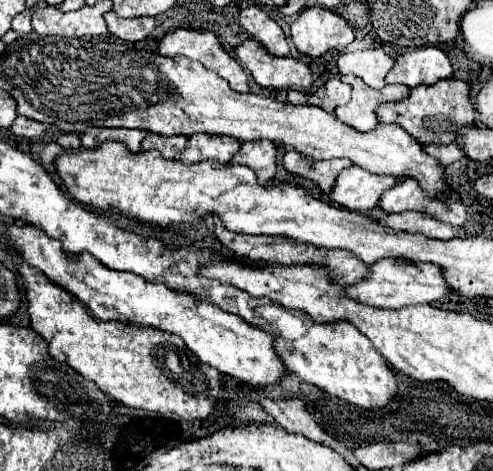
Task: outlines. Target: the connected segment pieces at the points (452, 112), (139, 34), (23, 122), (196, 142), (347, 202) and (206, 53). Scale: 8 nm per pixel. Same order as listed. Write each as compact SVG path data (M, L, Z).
M445 78L433 86L417 86L409 92L409 98L395 104L381 104L377 116L385 124L397 124L409 132L421 146L427 144L453 144L459 138L459 130L475 124L475 108L469 100L471 88L457 78Z
M113 12L105 14L105 22L111 34L125 42L139 42L151 34L155 28L155 18L153 16L141 16L141 18L121 18Z
M19 116L17 122L13 122L11 132L15 136L31 140L31 138L39 138L39 136L45 134L45 124L37 122L37 120L31 120L31 118L25 118L25 116Z
M193 134L189 138L189 146L185 154L181 154L181 162L201 162L201 160L219 160L231 162L231 158L239 152L241 142L229 136L213 136L213 134Z
M349 166L339 174L331 200L349 210L371 210L379 204L383 192L399 182L395 176L375 176L359 166Z
M177 28L175 32L167 34L161 42L157 52L161 56L187 56L191 60L201 62L207 70L219 74L235 92L249 92L247 86L247 72L241 64L223 50L219 38L209 30L189 30Z

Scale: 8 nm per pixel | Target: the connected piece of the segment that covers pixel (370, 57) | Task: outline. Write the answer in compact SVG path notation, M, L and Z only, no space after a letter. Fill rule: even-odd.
M363 50L363 52L347 52L337 60L339 74L355 74L365 80L371 88L381 90L385 86L385 76L393 70L395 60L383 50Z

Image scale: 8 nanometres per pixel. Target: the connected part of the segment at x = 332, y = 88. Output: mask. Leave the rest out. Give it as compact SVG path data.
M341 78L329 80L325 86L321 86L317 92L307 94L299 90L289 90L289 102L291 104L305 104L305 106L319 106L327 112L333 112L335 106L347 104L351 98L351 86L341 82Z

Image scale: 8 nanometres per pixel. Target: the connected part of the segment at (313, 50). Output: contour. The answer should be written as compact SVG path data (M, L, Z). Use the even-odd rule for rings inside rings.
M311 6L291 24L291 38L299 54L317 58L333 48L349 46L355 40L355 32L333 10Z

